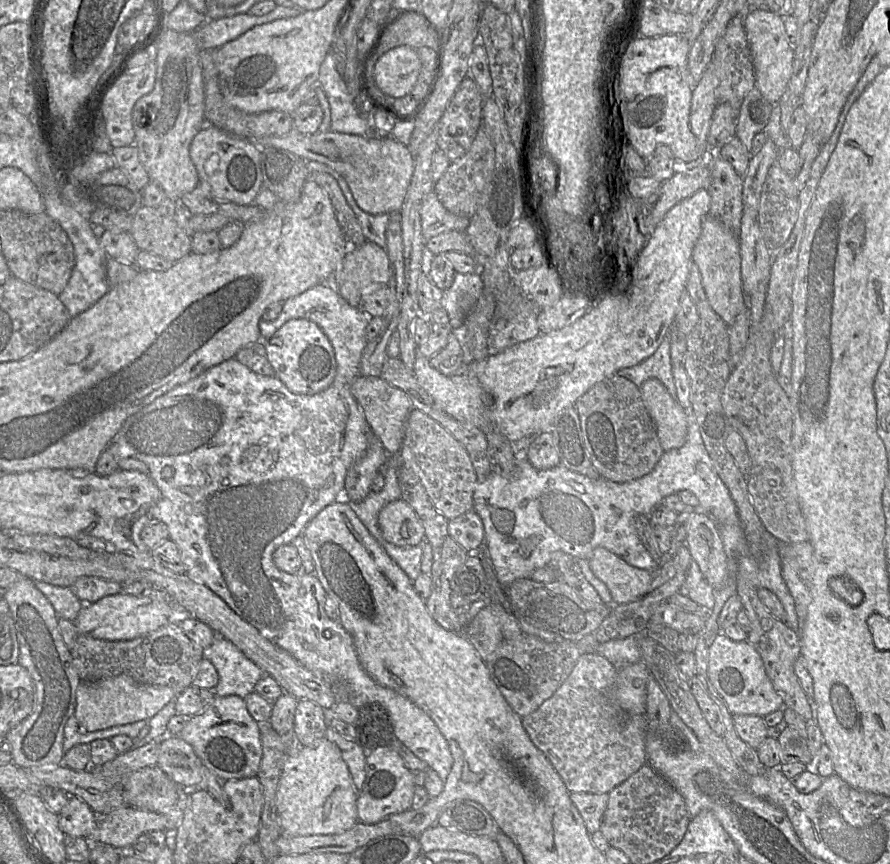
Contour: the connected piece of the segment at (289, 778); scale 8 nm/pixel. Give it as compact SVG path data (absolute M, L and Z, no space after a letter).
M326 737L314 746L301 746L287 758L276 791L282 832L295 836L340 834L357 822L356 789L338 747Z

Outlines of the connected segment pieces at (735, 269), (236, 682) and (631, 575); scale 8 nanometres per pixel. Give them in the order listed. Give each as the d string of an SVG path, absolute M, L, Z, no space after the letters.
M707 213L692 260L701 273L702 284L712 309L730 326L740 313L748 311L741 275L738 237Z
M217 635L205 653L219 675L213 690L216 696L237 695L245 699L264 675L237 646L222 636Z
M602 547L593 550L588 563L593 574L609 589L613 604L626 604L640 599L647 593L653 580L652 572L631 566Z

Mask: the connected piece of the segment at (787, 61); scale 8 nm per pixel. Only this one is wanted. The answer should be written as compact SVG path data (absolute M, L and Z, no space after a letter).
M767 8L746 11L743 15L754 72L755 87L771 103L778 103L793 76L795 46L787 34L784 18Z

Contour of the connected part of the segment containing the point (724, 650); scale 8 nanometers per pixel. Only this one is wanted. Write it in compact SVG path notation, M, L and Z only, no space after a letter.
M719 633L708 648L708 677L732 715L764 717L784 708L783 696L774 689L760 654L748 641L736 642Z

